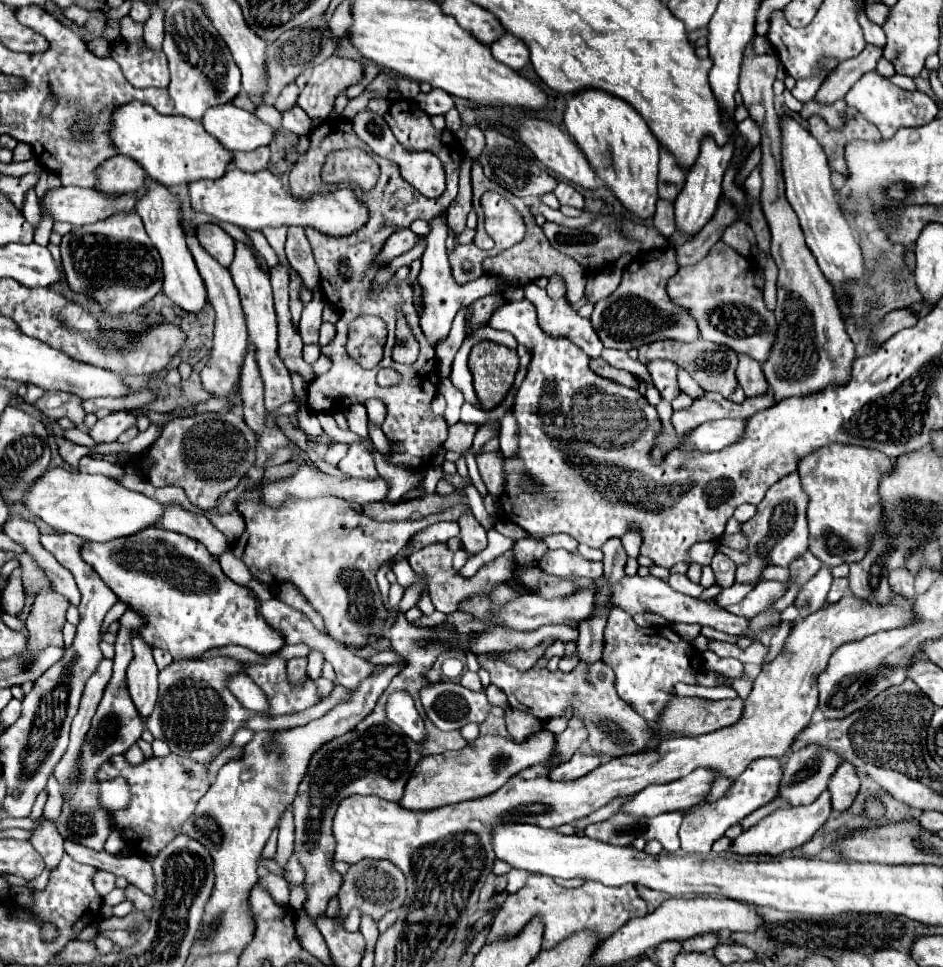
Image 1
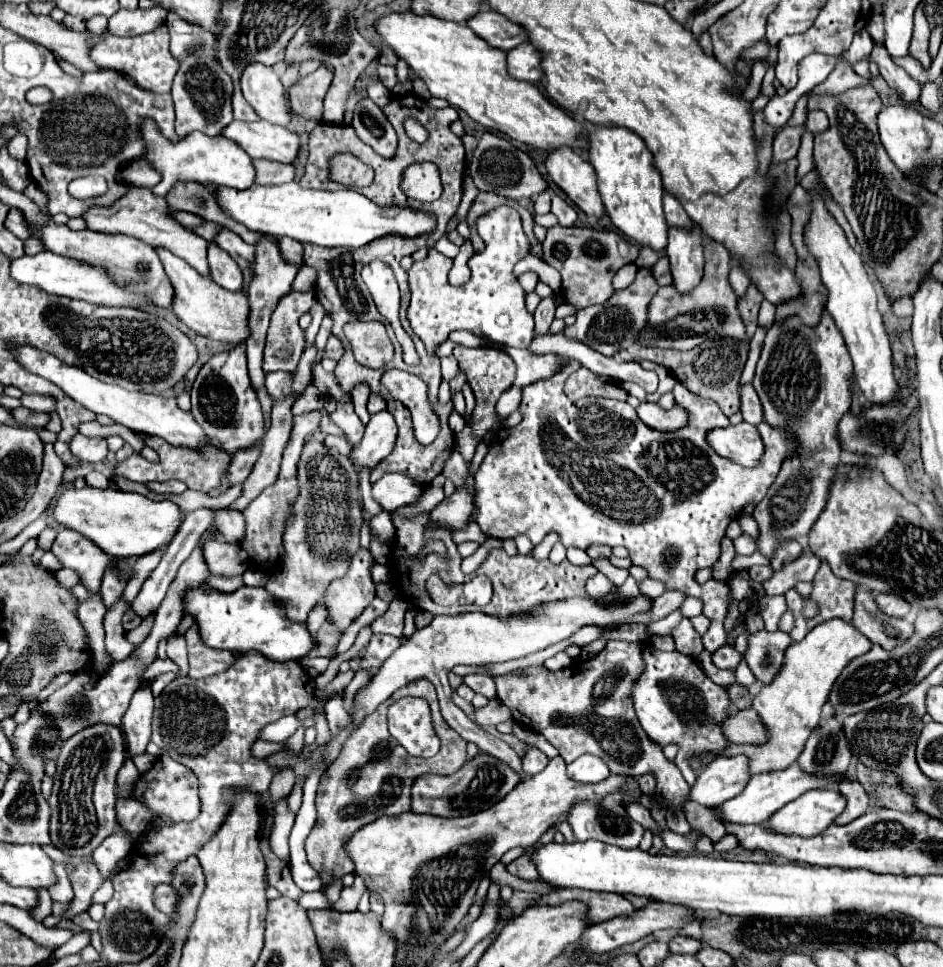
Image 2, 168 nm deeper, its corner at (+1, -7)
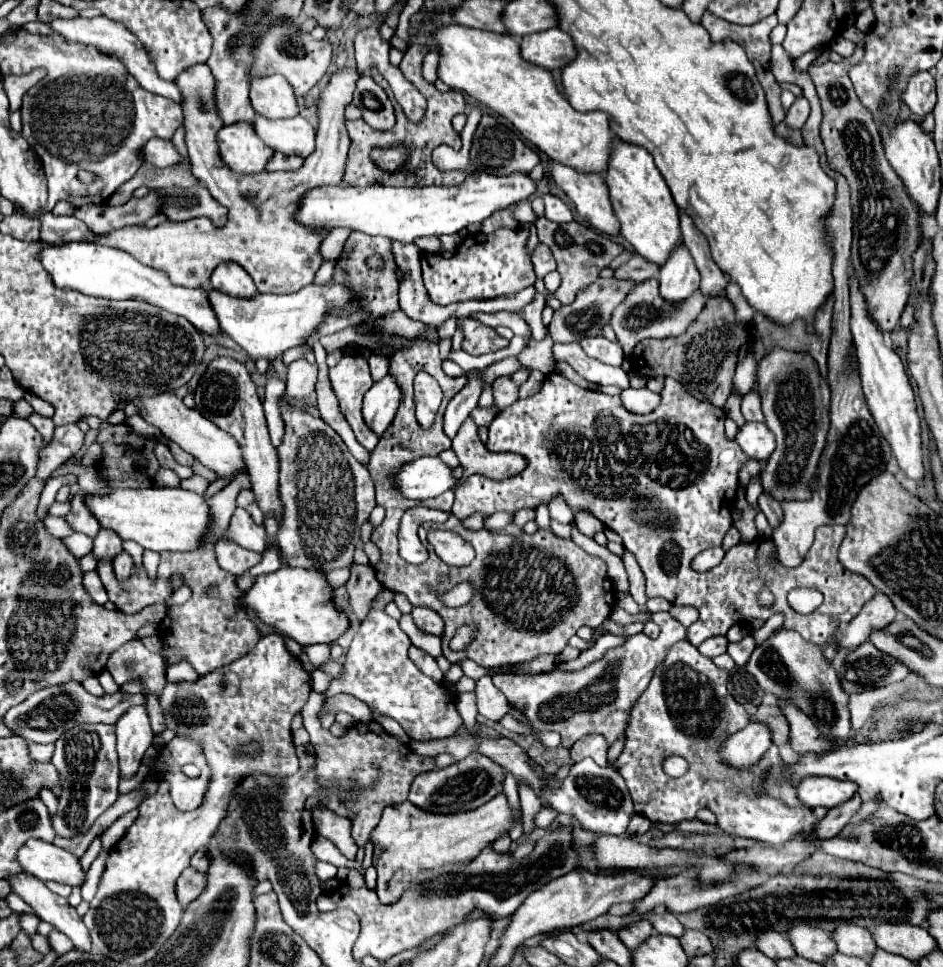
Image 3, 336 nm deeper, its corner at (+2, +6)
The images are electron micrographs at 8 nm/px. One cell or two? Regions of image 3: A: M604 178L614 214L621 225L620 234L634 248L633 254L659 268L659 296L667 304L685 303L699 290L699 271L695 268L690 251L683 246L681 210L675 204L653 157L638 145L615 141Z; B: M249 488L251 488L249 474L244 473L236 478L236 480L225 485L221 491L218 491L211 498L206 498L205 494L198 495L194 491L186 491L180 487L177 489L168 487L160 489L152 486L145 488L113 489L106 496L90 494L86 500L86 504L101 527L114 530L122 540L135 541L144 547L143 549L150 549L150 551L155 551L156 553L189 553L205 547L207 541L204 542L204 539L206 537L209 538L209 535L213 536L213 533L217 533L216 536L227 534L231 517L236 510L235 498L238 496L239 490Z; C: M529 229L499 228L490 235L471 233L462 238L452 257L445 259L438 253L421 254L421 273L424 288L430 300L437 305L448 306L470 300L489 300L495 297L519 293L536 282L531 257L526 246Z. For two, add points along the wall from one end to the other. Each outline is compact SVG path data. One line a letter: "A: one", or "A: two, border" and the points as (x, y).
A: two, border (682, 246), (670, 256), (660, 268)
B: two, border (207, 498), (209, 509), (212, 513), (212, 523), (208, 530), (209, 534)
C: one

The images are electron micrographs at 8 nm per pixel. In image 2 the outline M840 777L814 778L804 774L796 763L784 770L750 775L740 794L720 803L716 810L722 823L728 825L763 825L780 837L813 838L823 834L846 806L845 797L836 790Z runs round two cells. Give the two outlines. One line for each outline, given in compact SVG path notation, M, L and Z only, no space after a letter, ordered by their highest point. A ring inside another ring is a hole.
M794 763L784 770L772 770L750 775L740 794L720 803L716 812L722 823L728 823L728 825L762 825L774 812L801 796L803 792L815 788L834 787L840 779L840 777L814 778L809 774L804 774L803 770L800 770L800 766Z
M835 786L815 788L803 792L801 796L782 806L762 825L766 830L770 830L771 833L778 834L780 837L813 838L815 835L823 834L830 824L834 824L835 818L843 812L845 806L845 797L836 790Z

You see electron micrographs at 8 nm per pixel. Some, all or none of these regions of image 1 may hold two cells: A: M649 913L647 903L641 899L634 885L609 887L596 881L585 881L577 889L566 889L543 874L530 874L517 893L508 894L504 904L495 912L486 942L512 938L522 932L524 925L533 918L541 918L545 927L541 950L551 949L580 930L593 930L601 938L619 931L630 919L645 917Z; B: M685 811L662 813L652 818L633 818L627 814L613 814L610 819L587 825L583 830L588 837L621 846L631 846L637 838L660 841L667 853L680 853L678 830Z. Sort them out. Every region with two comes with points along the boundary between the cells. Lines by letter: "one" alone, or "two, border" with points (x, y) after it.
A: one
B: one

